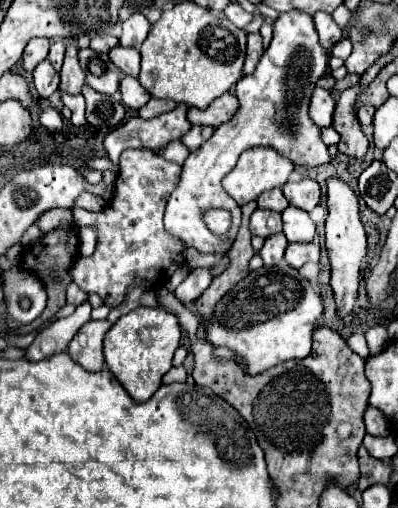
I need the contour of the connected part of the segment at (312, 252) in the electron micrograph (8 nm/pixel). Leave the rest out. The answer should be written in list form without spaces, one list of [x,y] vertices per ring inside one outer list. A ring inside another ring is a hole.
[[[315,242],[289,244],[285,250],[285,260],[293,268],[301,268],[307,262],[319,262],[319,246]]]

